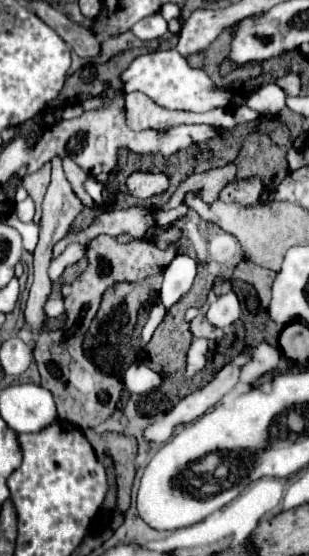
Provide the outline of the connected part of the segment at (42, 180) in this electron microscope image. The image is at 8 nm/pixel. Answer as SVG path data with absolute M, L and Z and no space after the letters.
M51 163L43 165L37 173L25 175L25 177L21 179L23 187L29 191L29 195L33 197L33 201L35 201L35 205L37 205L37 213L35 213L35 221L37 221L37 223L39 223L39 219L41 219L41 201L43 201L43 195L45 195L45 191L47 191L49 179L51 179Z

